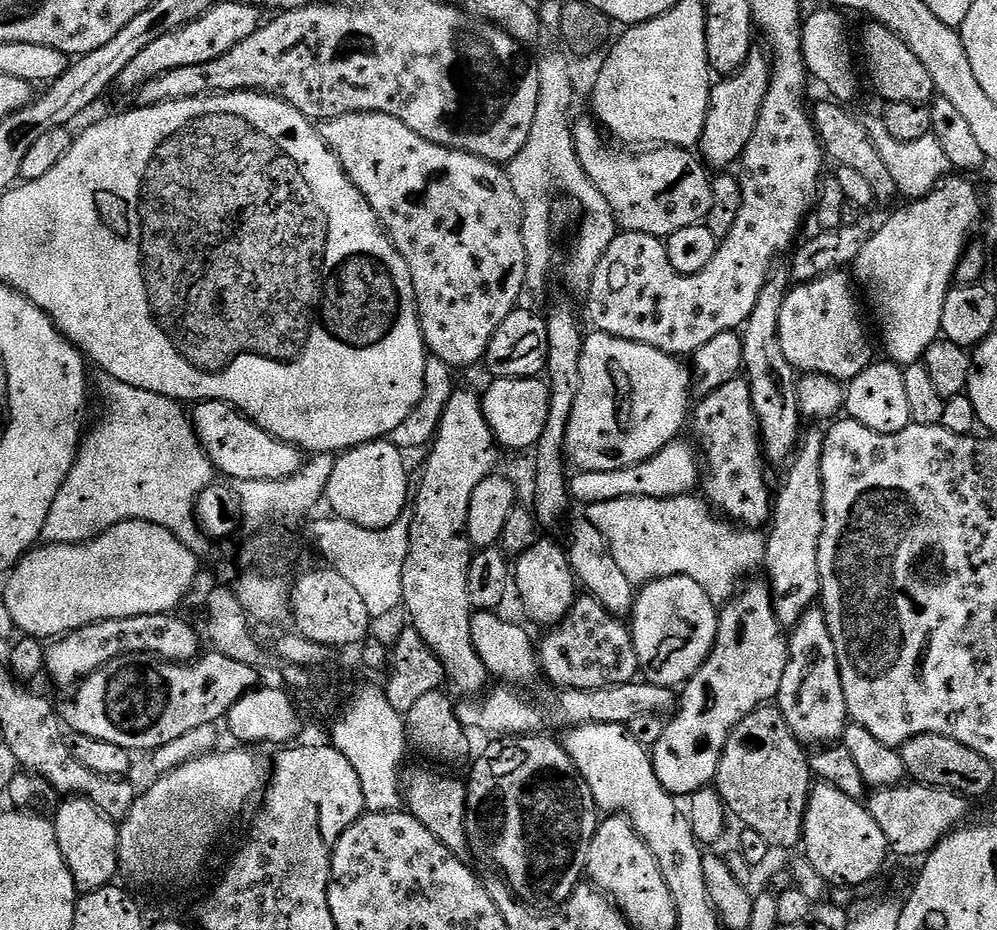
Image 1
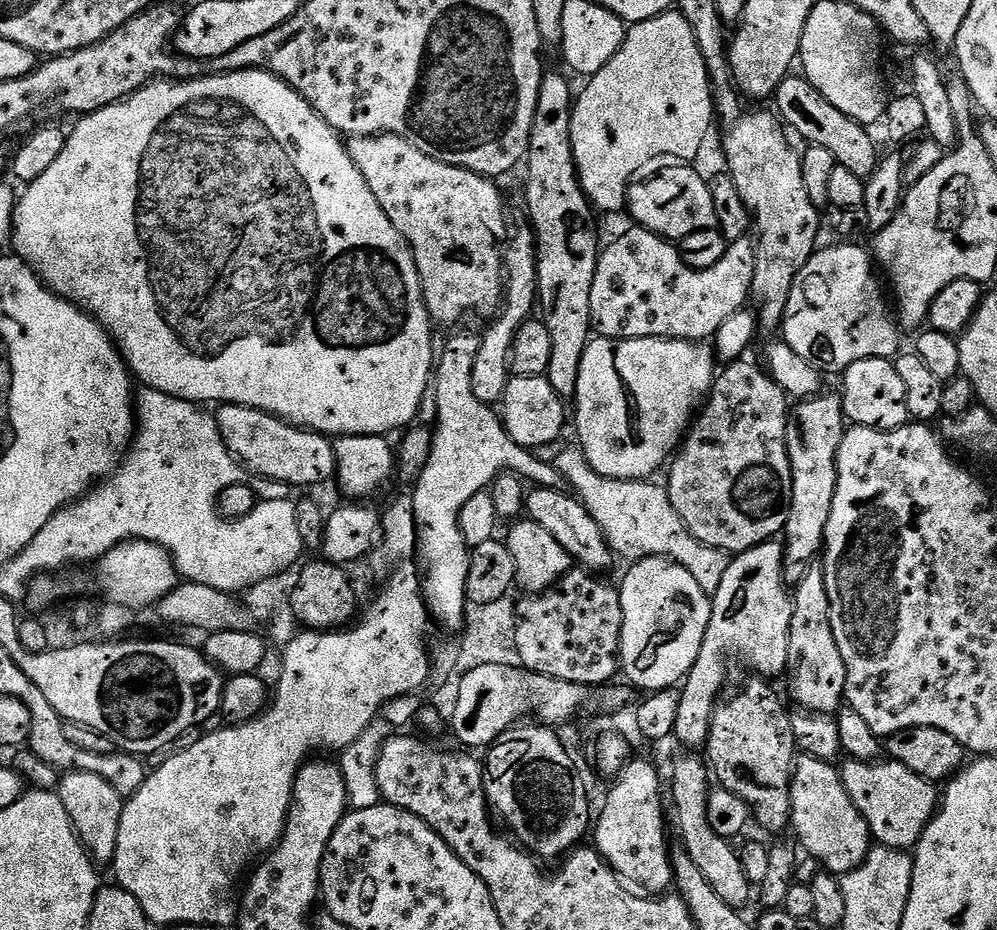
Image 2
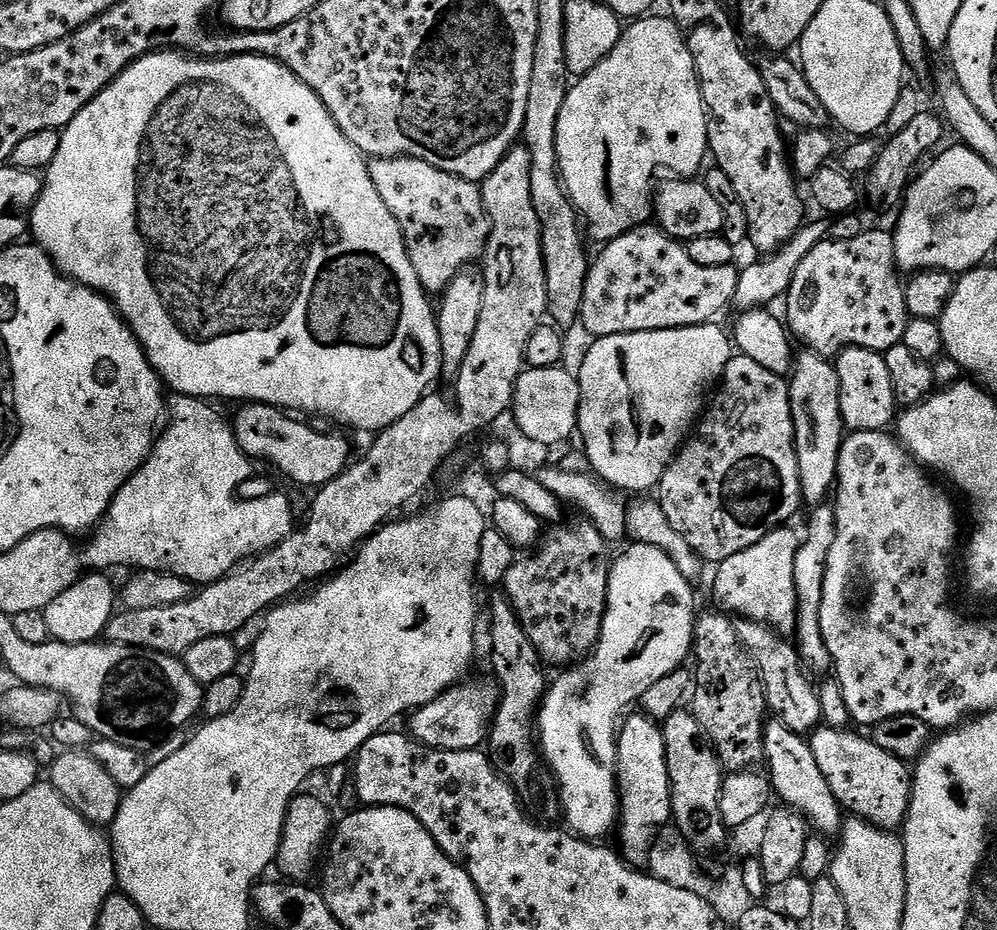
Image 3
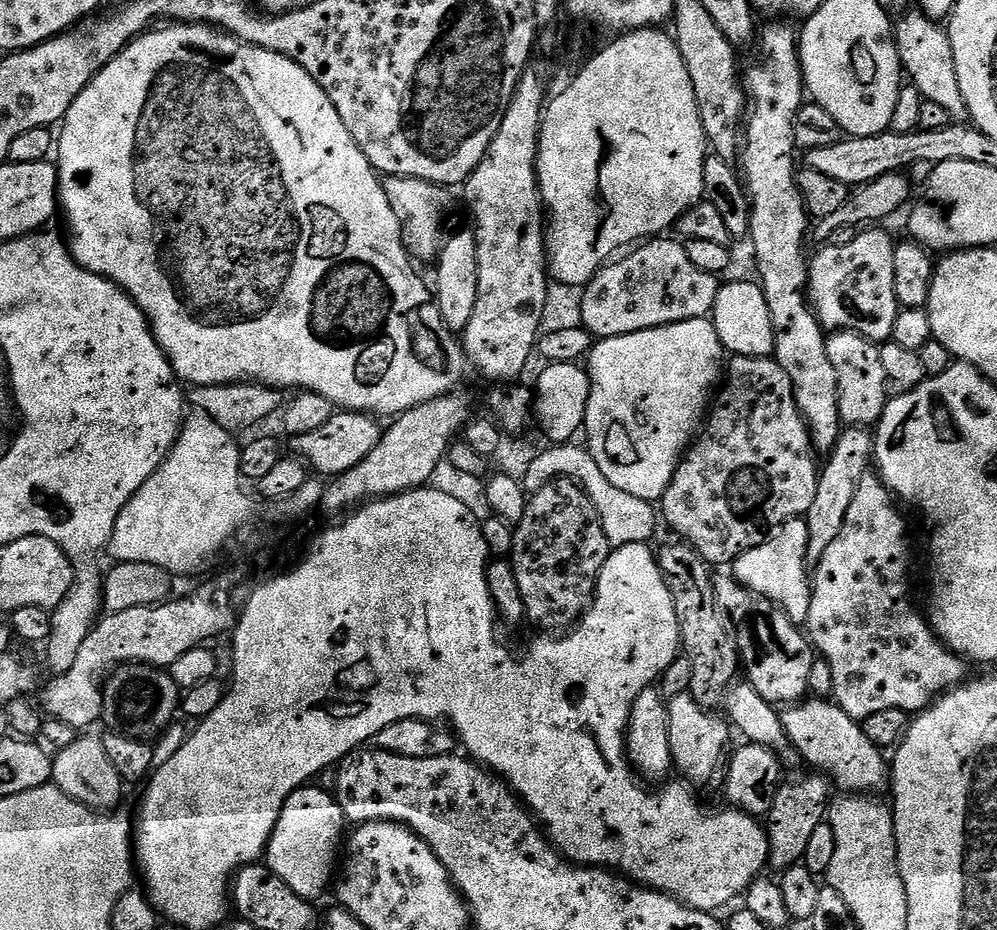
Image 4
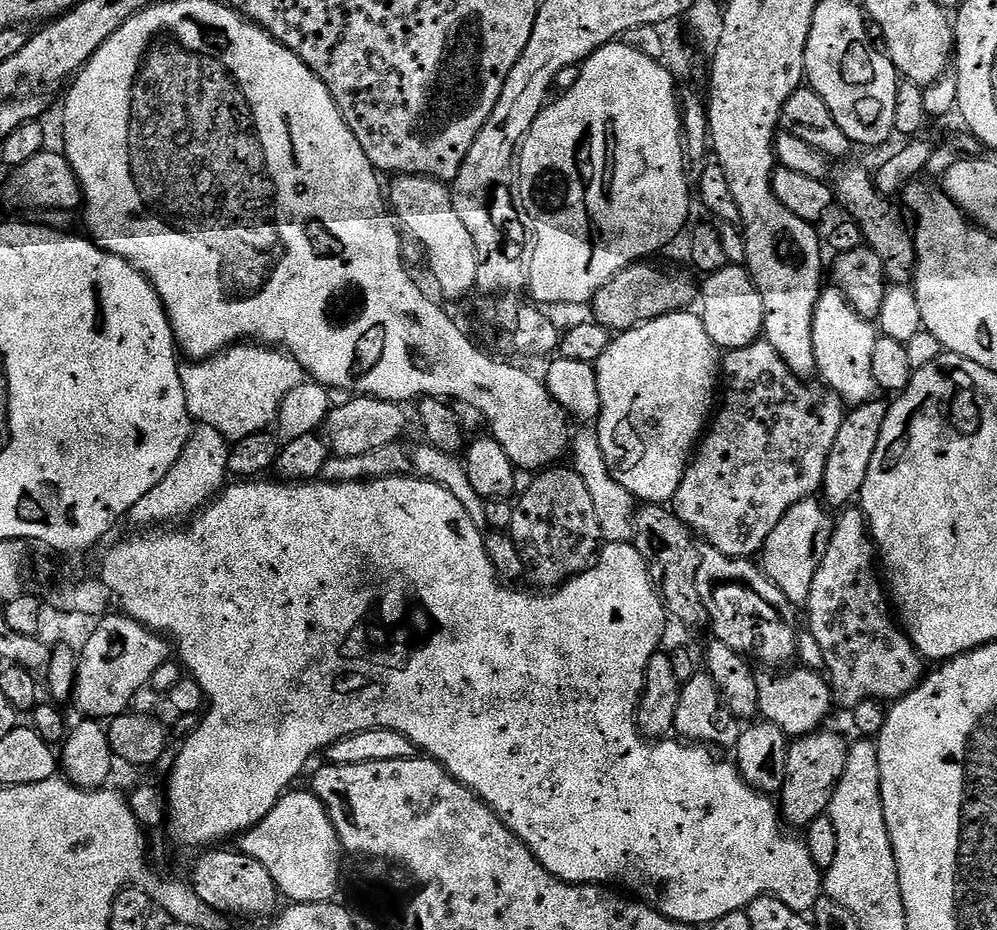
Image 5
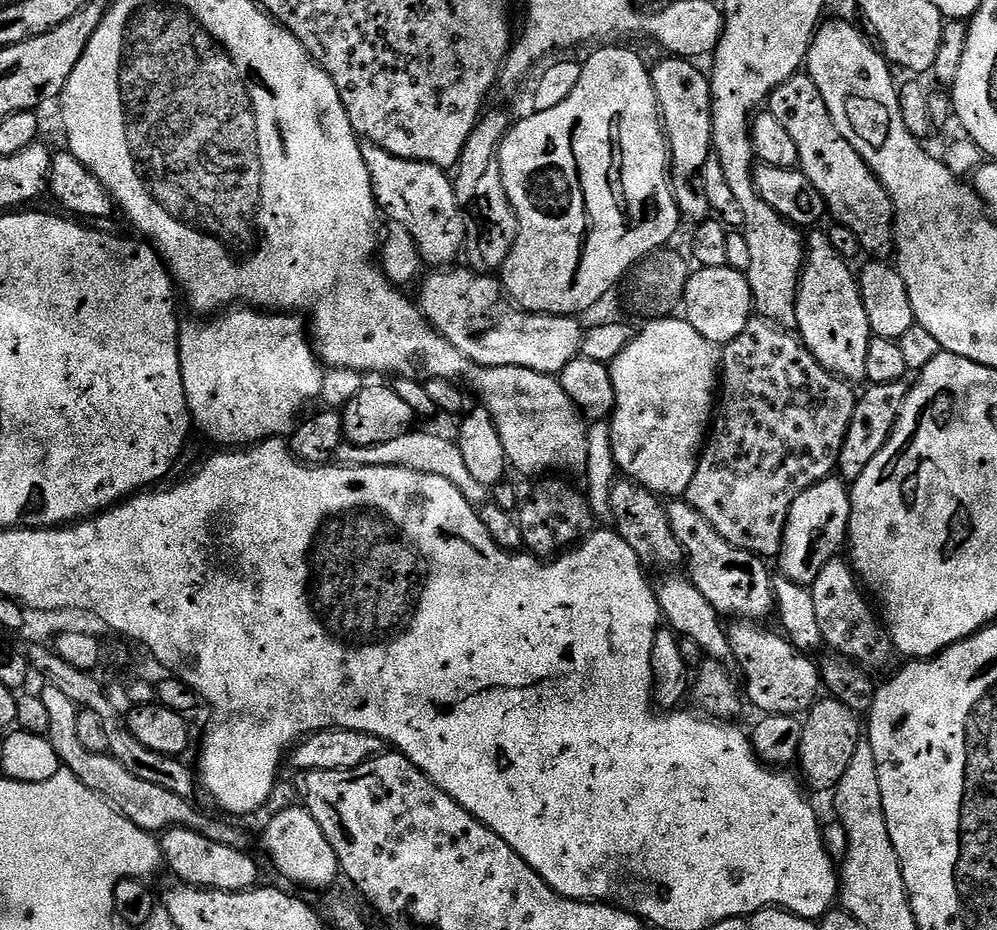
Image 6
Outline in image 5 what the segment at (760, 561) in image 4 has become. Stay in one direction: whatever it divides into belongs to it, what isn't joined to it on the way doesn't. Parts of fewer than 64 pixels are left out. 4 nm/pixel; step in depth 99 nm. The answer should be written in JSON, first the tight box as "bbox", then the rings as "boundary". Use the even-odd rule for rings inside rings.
{"bbox":[762,498,833,606],"boundary":[[[809,498],[790,506],[782,522],[778,522],[770,538],[766,538],[762,549],[763,570],[793,606],[807,605],[810,586],[814,586],[814,574],[830,546],[833,527],[833,513],[819,499]]]}

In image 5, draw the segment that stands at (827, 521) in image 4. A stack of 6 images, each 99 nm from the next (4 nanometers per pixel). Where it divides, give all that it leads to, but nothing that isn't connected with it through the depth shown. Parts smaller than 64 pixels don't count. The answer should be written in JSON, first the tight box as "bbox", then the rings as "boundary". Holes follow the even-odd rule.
{"bbox":[822,398,888,509],"boundary":[[[877,398],[855,405],[844,417],[838,438],[834,438],[834,446],[830,446],[830,458],[826,458],[822,500],[829,509],[843,509],[859,497],[866,482],[866,470],[870,470],[870,458],[874,458],[874,450],[882,434],[882,422],[886,422],[888,404],[882,400]]]}

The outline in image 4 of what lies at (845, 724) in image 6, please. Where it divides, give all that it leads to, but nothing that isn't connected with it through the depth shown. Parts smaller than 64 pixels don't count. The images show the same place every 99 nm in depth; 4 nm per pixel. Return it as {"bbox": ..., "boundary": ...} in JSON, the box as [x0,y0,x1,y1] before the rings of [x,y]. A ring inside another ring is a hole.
{"bbox":[766,774,830,874],"boundary":[[[808,774],[812,776],[796,776],[793,780],[785,779],[776,791],[774,806],[770,806],[766,817],[768,833],[768,863],[767,867],[773,873],[783,874],[790,868],[797,867],[800,860],[808,852],[812,839],[816,836],[820,824],[825,823],[830,795],[830,781],[823,774]]]}

